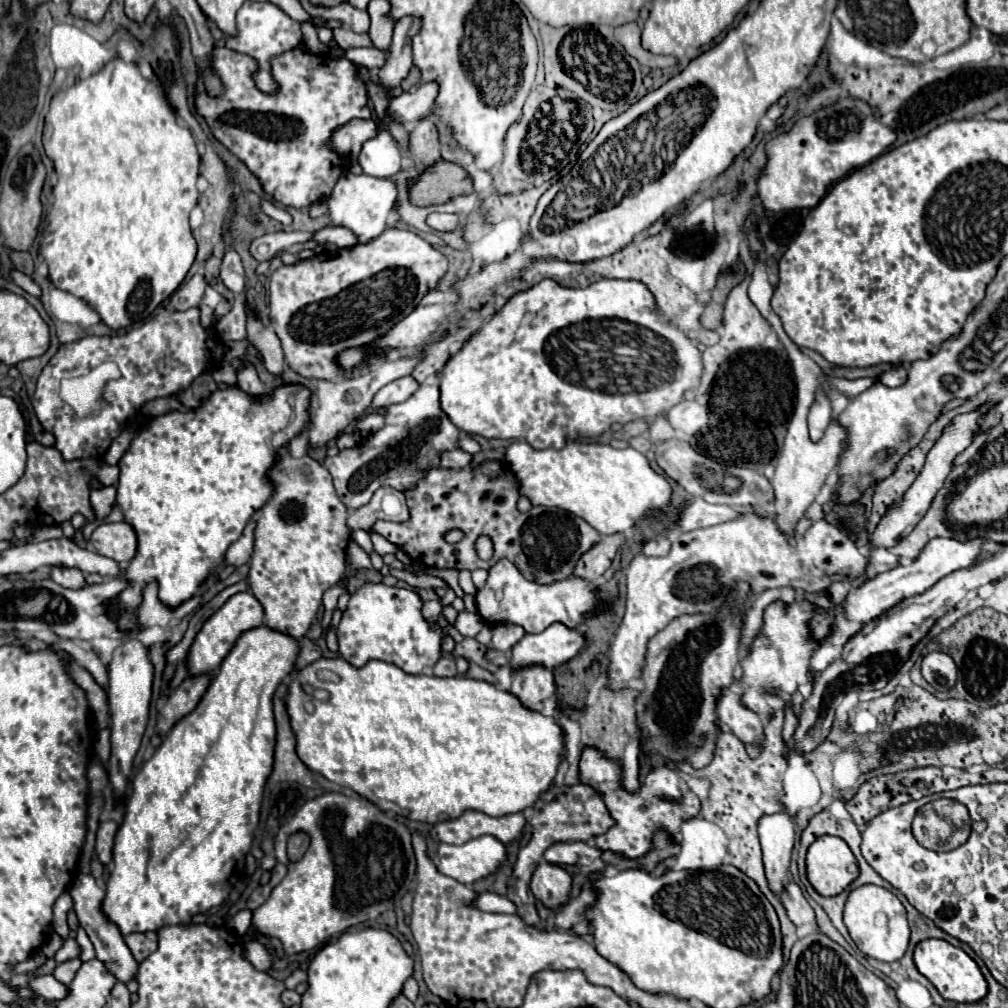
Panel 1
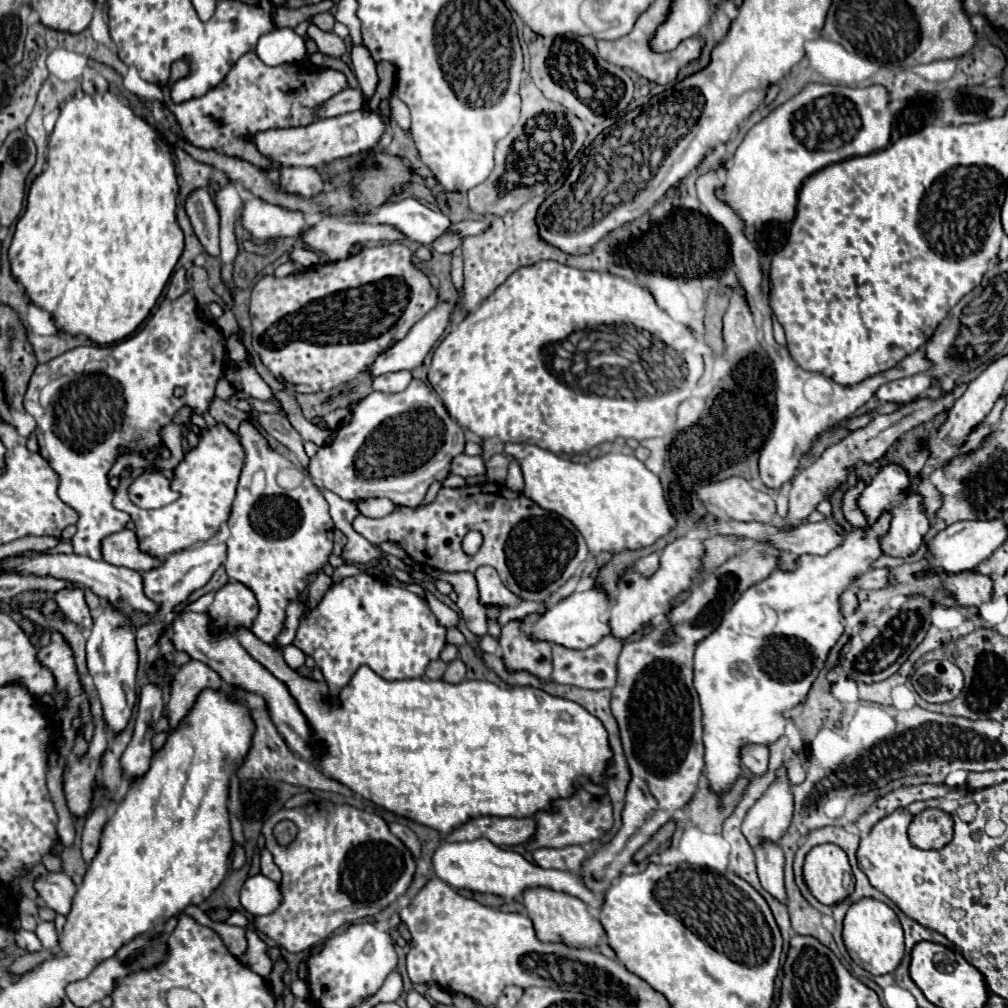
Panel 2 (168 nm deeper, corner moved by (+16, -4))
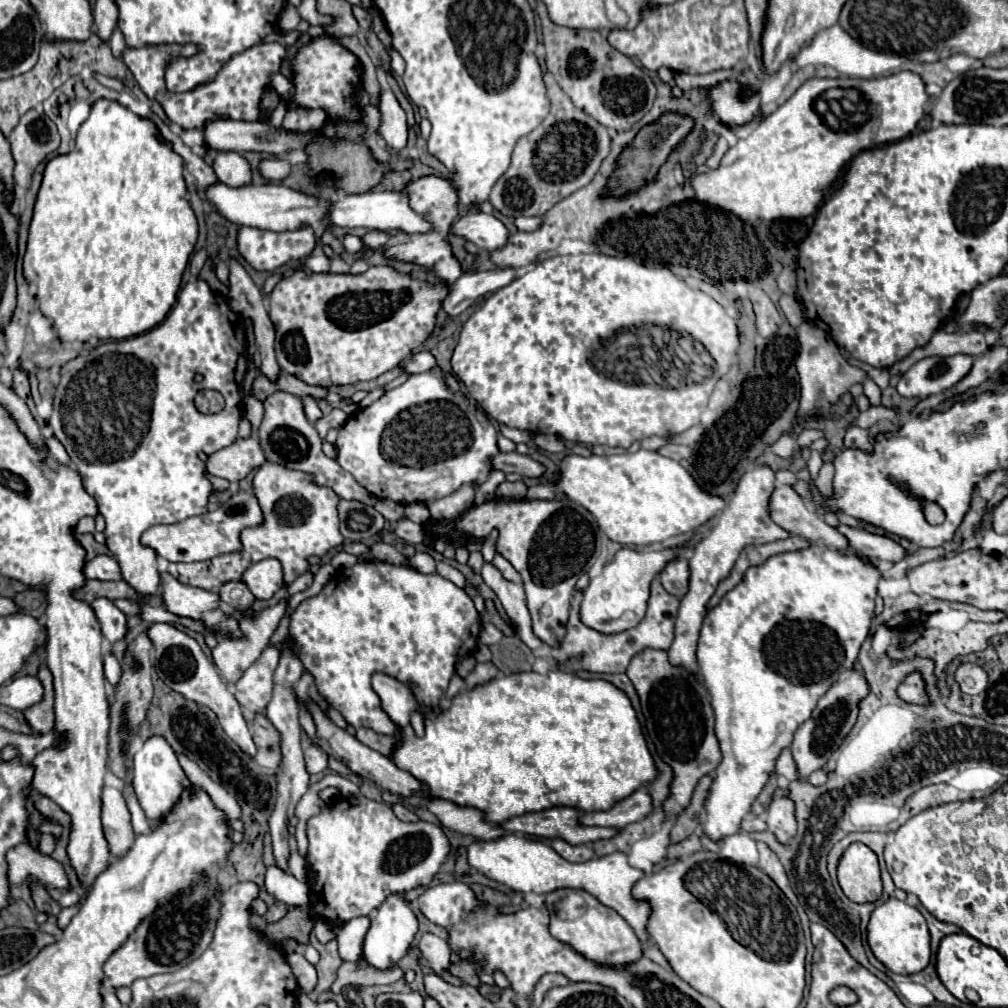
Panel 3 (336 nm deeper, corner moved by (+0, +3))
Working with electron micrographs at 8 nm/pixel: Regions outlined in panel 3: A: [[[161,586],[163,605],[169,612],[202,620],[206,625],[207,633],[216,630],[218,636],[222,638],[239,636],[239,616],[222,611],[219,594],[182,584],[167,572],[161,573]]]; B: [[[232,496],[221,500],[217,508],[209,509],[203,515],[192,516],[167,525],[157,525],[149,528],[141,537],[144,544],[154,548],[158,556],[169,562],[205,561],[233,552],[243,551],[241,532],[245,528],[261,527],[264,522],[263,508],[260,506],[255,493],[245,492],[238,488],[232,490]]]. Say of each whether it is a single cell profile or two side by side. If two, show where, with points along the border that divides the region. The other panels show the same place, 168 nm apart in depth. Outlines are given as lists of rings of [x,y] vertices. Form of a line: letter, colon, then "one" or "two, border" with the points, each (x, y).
A: one
B: one

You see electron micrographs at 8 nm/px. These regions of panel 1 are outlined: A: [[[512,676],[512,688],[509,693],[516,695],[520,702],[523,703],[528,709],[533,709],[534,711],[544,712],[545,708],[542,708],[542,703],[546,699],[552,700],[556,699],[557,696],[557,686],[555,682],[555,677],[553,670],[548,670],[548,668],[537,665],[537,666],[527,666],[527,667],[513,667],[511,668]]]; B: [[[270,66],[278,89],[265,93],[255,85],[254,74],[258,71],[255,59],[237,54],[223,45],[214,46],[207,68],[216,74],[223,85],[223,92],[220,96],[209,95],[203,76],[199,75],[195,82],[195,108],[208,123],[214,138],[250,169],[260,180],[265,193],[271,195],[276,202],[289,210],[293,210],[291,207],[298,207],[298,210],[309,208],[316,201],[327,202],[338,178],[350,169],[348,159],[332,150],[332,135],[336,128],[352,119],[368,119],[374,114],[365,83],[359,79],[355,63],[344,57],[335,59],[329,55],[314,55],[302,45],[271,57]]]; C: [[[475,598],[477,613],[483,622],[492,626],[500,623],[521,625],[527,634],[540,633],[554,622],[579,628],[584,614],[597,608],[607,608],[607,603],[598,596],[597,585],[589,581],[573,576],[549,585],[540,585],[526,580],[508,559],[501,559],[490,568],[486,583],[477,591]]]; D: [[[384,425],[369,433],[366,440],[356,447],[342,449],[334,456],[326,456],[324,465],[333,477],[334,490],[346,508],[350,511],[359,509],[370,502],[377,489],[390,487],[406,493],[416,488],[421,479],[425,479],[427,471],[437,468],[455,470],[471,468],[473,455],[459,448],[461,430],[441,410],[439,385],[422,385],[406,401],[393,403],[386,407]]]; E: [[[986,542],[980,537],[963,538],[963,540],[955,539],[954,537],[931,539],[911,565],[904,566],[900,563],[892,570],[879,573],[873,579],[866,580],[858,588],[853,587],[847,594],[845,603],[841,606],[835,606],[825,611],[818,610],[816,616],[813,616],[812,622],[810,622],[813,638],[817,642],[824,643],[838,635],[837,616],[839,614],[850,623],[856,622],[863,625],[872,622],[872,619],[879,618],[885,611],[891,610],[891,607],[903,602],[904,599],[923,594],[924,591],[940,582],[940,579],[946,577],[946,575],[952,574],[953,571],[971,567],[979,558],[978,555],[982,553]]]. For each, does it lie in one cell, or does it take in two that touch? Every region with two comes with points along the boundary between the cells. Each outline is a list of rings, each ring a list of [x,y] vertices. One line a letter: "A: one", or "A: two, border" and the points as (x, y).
A: one
B: one
C: one
D: two, border (459, 448), (446, 450), (440, 456), (441, 467)
E: one

